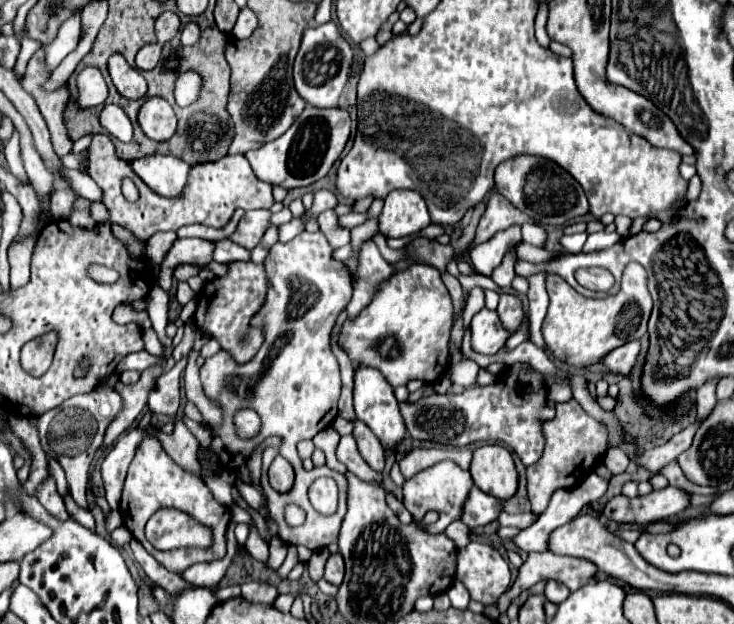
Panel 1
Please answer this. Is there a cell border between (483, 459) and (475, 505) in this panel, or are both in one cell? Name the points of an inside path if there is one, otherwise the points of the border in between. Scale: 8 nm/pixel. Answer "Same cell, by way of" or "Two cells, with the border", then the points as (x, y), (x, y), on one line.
Two cells, with the border (473, 486), (479, 487), (482, 491), (488, 493), (488, 495), (493, 495), (494, 497), (496, 497), (496, 499), (501, 499), (504, 502)

